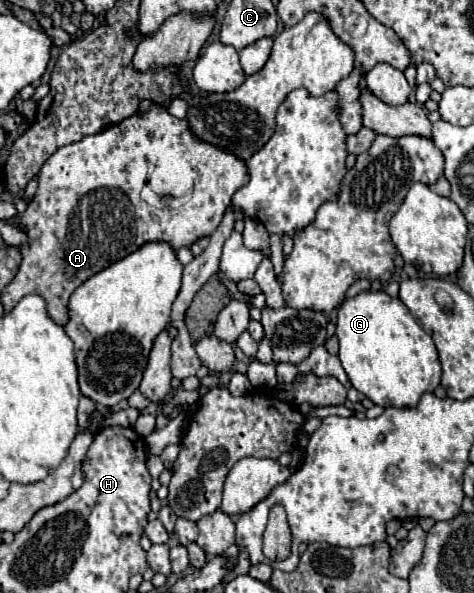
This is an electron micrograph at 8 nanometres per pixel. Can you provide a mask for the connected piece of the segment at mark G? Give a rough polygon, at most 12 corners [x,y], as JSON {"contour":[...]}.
{"contour":[[384,291],[338,307],[340,361],[374,405],[440,385],[432,337]]}

